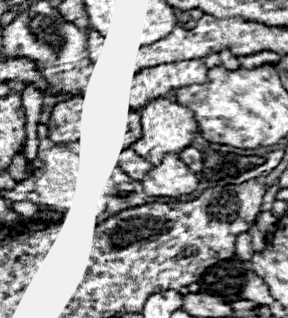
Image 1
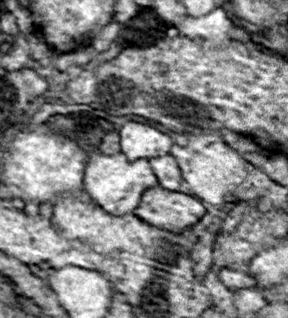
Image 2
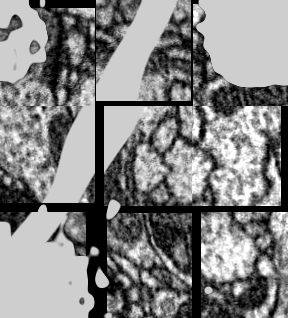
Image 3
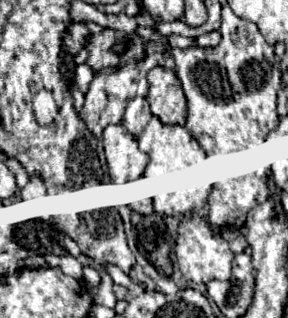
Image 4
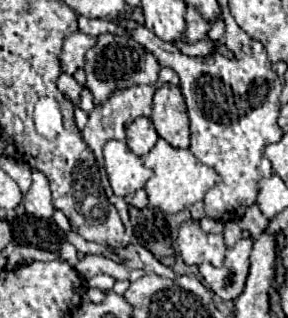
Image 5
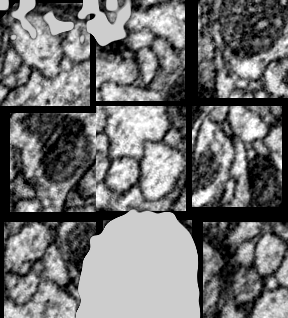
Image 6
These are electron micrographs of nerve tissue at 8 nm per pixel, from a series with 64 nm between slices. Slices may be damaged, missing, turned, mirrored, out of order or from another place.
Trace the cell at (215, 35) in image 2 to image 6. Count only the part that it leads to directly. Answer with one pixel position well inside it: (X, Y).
(269, 248)

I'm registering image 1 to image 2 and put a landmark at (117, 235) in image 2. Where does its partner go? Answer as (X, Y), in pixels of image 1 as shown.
(144, 84)

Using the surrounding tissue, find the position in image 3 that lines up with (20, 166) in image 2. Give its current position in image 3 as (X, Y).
(235, 270)

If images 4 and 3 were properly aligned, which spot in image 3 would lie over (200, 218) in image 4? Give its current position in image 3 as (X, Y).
(219, 217)

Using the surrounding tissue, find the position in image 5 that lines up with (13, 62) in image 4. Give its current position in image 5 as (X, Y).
(16, 74)

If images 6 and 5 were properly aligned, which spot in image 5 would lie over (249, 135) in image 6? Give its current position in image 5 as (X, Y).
(86, 256)

